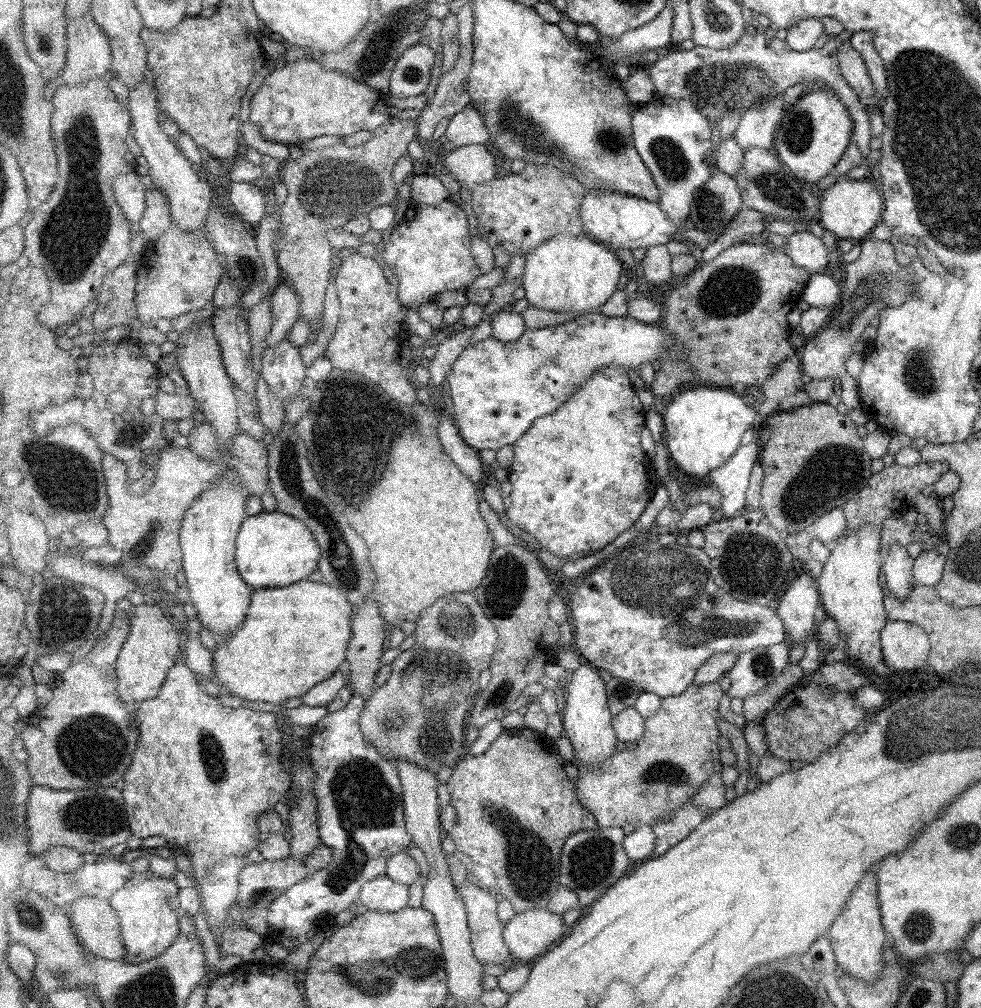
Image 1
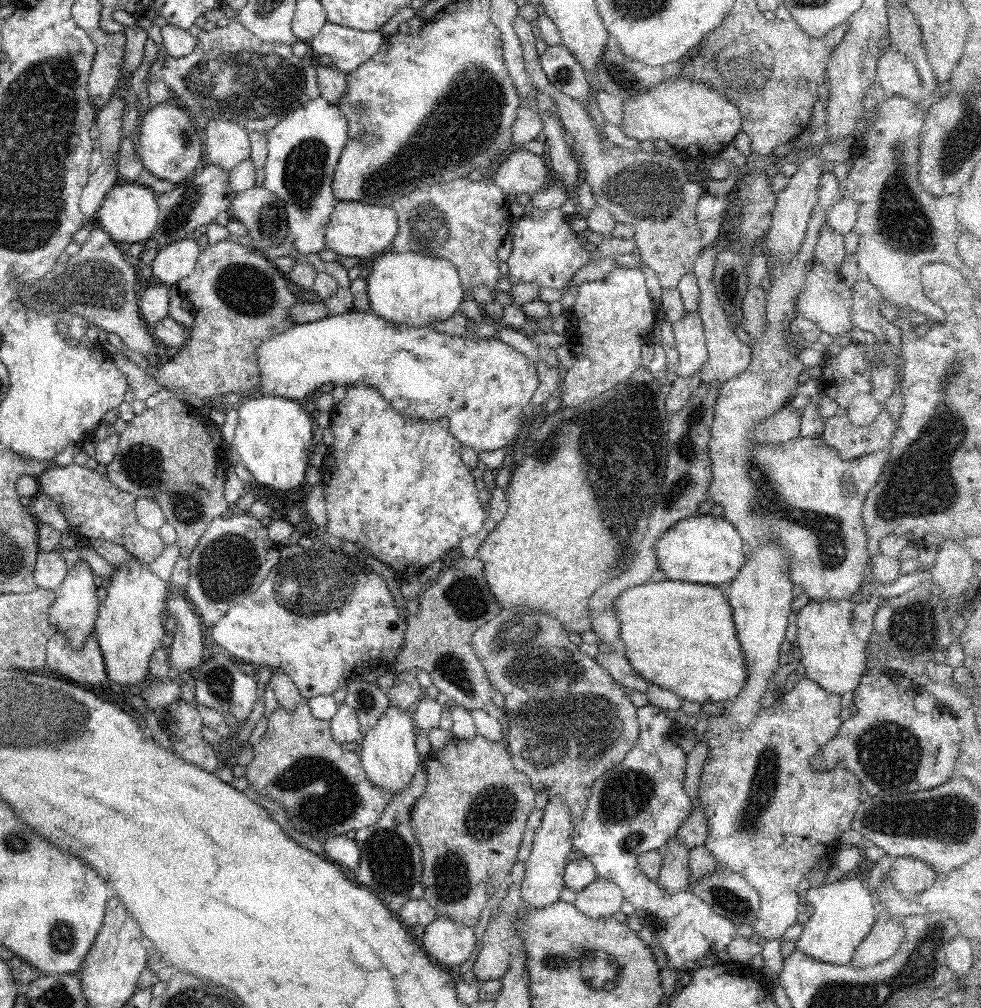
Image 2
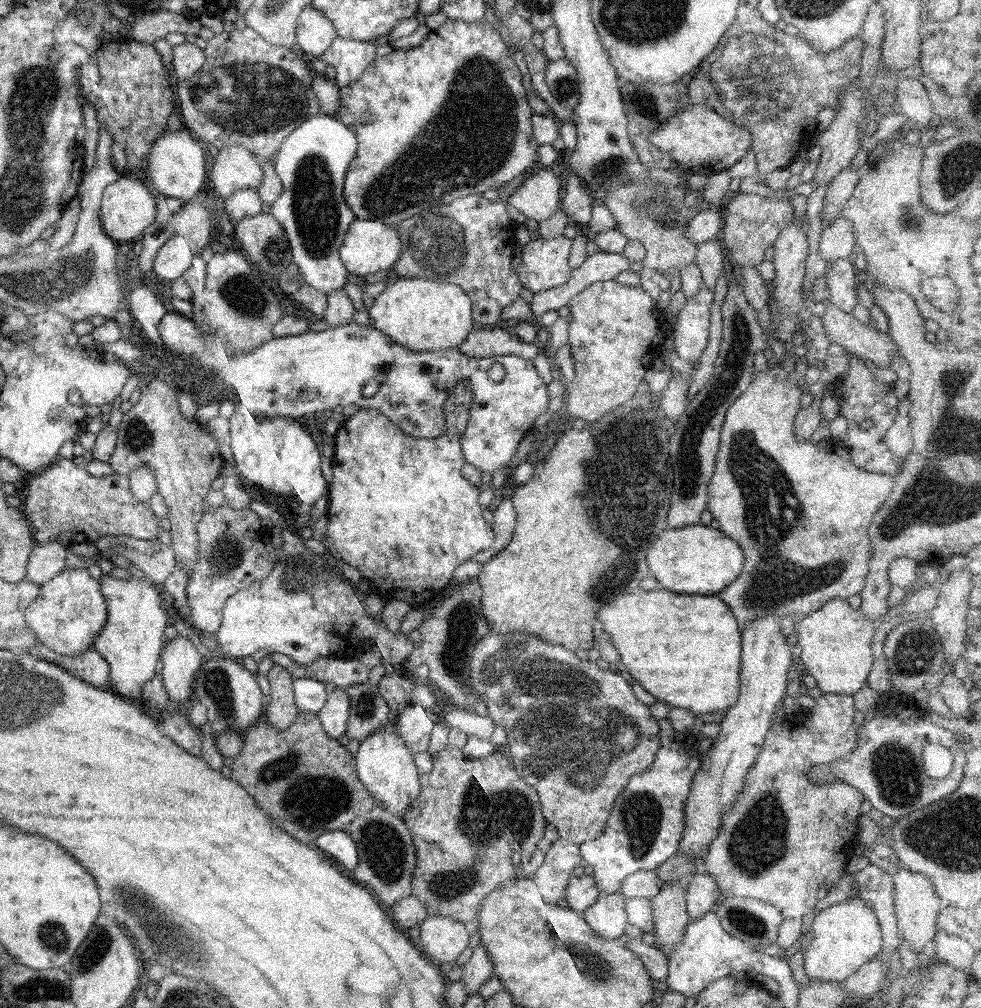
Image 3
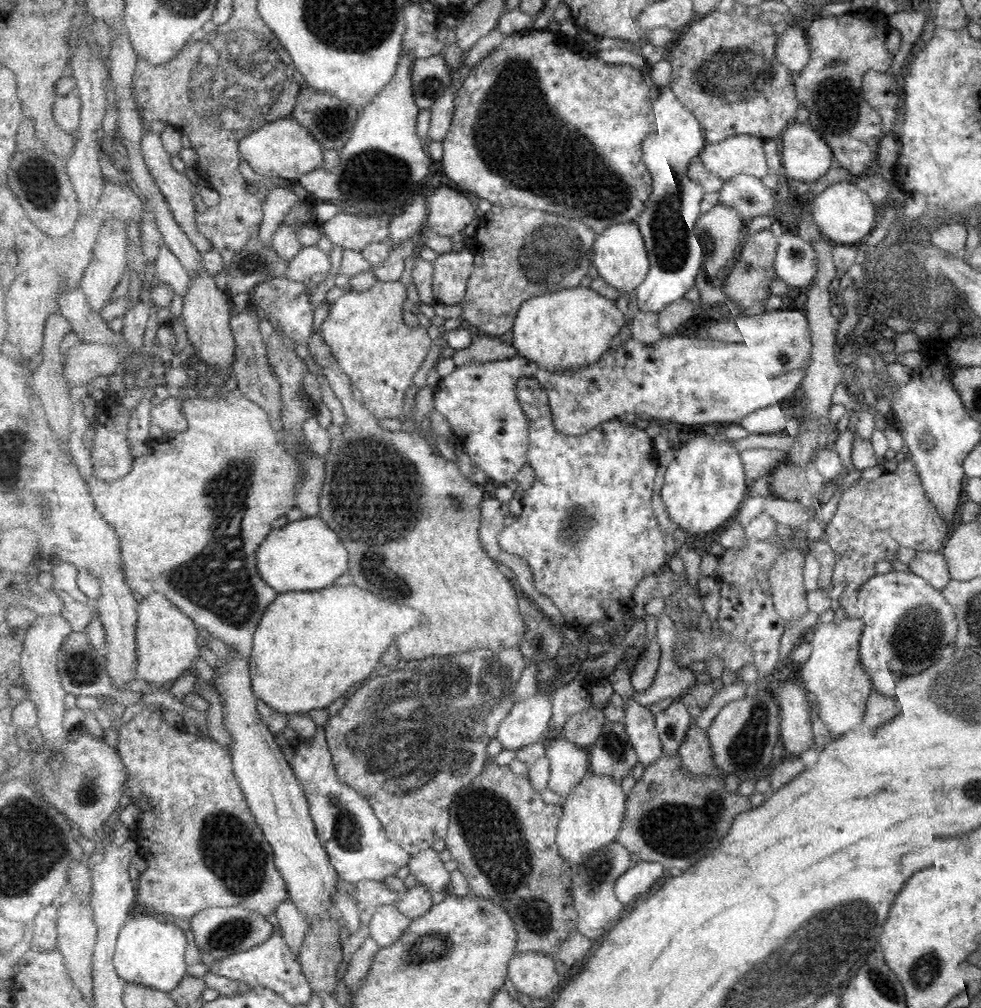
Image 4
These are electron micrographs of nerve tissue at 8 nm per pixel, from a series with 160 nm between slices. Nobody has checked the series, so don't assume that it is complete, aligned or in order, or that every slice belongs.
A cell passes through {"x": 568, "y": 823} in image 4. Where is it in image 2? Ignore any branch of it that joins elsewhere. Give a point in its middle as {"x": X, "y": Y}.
{"x": 387, "y": 757}

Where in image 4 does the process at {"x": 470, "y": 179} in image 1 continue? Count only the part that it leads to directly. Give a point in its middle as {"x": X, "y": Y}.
{"x": 449, "y": 214}

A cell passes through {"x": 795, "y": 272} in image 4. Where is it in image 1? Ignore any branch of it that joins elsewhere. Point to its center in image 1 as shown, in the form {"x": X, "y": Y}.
{"x": 805, "y": 251}

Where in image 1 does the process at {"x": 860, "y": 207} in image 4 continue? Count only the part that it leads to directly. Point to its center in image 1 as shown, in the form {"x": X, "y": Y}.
{"x": 849, "y": 209}

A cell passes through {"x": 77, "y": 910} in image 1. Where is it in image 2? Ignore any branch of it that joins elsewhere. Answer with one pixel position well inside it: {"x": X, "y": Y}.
{"x": 879, "y": 945}

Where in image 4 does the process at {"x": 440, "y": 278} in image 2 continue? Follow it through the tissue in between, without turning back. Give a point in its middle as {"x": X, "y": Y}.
{"x": 575, "y": 328}

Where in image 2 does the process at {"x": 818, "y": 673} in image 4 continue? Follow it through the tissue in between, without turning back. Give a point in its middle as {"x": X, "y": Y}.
{"x": 130, "y": 624}

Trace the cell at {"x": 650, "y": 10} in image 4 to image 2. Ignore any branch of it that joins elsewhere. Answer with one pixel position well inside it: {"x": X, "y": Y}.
{"x": 307, "y": 19}

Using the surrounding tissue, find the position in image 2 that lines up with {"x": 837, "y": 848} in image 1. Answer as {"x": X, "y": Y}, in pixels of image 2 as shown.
{"x": 143, "y": 848}

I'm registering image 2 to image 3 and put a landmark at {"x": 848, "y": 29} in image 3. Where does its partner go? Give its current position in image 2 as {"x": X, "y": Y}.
{"x": 842, "y": 18}

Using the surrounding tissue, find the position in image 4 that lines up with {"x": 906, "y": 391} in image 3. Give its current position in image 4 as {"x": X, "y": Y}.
{"x": 84, "y": 393}

